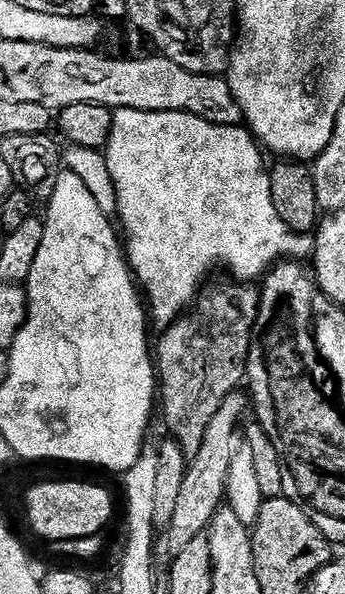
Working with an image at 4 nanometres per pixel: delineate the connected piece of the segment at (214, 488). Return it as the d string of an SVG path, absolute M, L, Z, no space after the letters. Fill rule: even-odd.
M234 392L226 396L223 404L219 404L219 412L215 412L211 424L207 424L207 436L203 436L203 444L199 452L192 455L191 461L185 467L183 484L175 500L175 512L172 513L171 520L163 527L163 533L160 535L160 553L162 550L163 553L169 554L168 556L176 556L179 552L183 552L183 548L191 540L208 531L210 520L225 502L227 472L231 468L231 456L235 449L235 442L229 437L236 430L238 433L239 423L246 417L245 410L247 414L247 398L244 393L242 394Z

